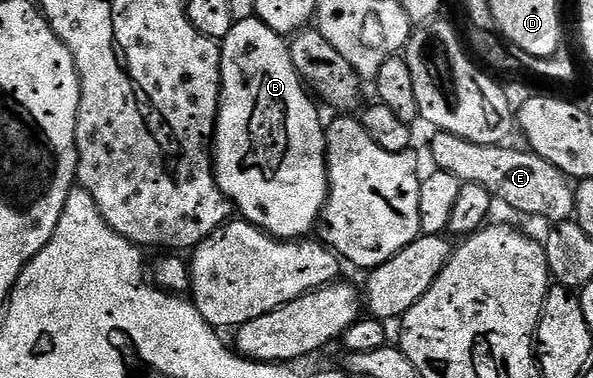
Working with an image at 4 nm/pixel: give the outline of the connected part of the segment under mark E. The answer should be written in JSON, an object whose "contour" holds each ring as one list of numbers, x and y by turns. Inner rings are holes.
{"contour":[[436,130,432,138,432,166,442,172,450,172,450,176,458,176,460,182,473,182,482,184,486,192,492,194,497,203,505,202,512,210,520,214,537,214,545,218,548,224,559,224,569,221,576,209,576,192,573,183,554,164,542,160,531,150,521,148,515,150,509,144,499,146,487,146,486,144,474,144,470,140,462,140,462,136,454,136,445,130]]}

